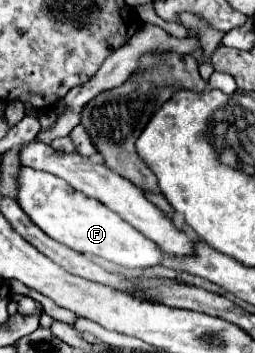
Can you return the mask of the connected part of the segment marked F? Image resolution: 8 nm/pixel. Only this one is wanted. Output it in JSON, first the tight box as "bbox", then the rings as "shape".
{"bbox":[19,167,163,269],"shape":[[[23,167],[19,175],[19,205],[29,215],[29,219],[51,239],[83,255],[103,257],[125,269],[147,269],[163,261],[161,249],[151,239],[147,239],[135,227],[127,225],[101,201],[71,189],[63,179],[51,173]]]}

